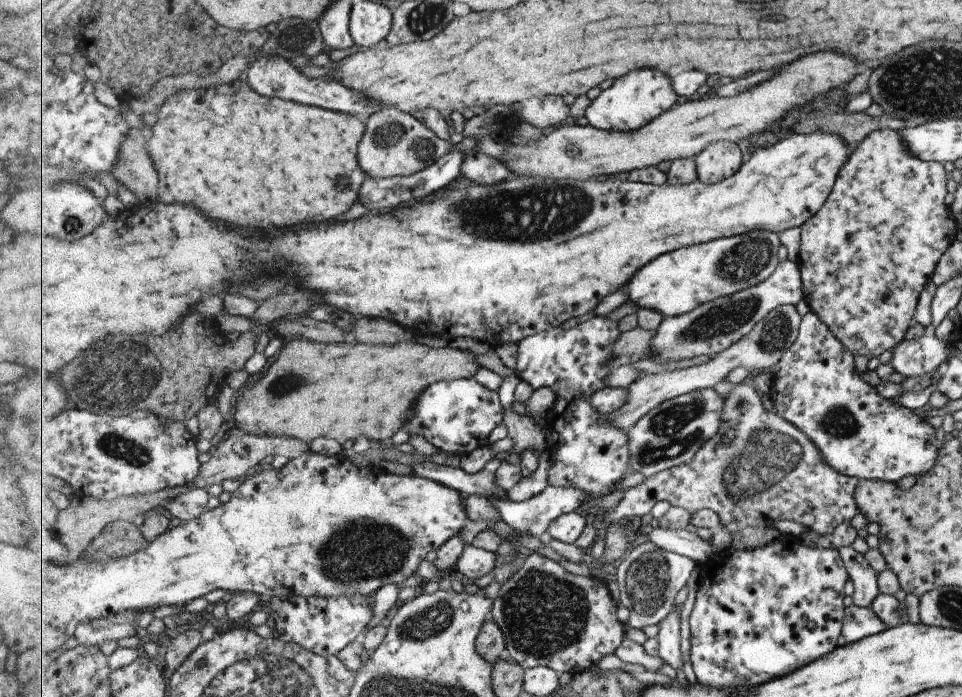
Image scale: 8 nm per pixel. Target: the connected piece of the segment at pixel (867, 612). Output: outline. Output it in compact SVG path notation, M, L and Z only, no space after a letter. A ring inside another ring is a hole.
M854 604L848 606L847 614L844 615L843 628L846 643L855 643L884 629L886 628L883 622L870 607L859 607Z

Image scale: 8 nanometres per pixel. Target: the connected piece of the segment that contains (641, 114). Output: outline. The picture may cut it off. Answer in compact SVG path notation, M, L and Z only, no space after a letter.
M654 68L636 70L630 76L620 78L610 90L606 90L588 109L587 118L595 127L611 131L637 131L648 126L653 120L660 118L678 105L680 93L674 90L672 78Z

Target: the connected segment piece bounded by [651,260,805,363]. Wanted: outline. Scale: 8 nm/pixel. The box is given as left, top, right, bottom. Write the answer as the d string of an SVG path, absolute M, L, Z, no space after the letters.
M784 261L766 282L745 291L720 297L703 304L686 315L665 317L664 324L652 339L651 348L655 353L656 363L671 360L692 360L698 356L716 357L732 348L745 336L748 336L760 322L766 320L772 311L786 305L800 304L803 299L802 268L798 262Z

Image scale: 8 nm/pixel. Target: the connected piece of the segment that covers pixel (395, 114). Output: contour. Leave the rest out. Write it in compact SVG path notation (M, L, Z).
M390 105L366 119L367 135L360 146L360 164L375 179L407 177L426 170L456 150L454 142L438 136L416 114Z

